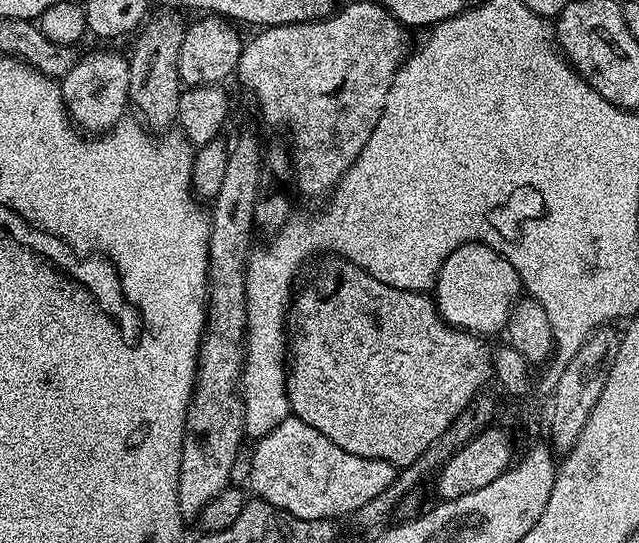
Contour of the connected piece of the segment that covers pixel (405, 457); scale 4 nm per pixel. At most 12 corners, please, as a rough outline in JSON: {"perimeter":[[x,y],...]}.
{"perimeter":[[318,257],[292,417],[411,465],[494,373],[428,293]]}

